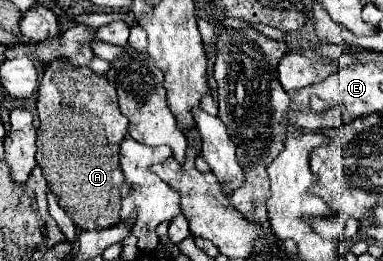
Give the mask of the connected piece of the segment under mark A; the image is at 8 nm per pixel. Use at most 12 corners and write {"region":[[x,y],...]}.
{"region":[[55,58],[37,164],[81,230],[121,222],[127,118],[111,82]]}

